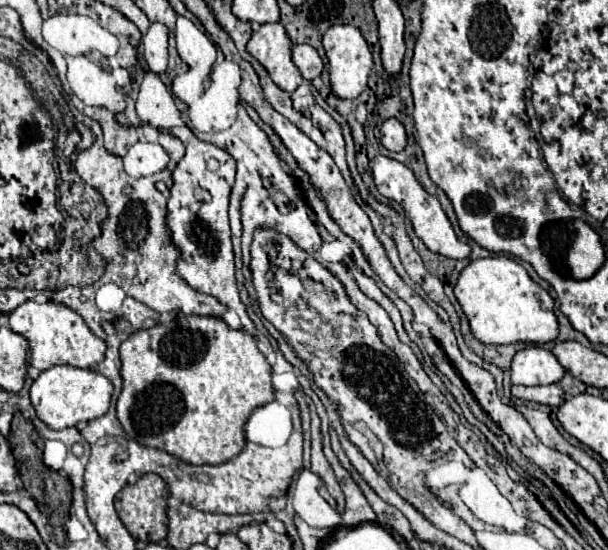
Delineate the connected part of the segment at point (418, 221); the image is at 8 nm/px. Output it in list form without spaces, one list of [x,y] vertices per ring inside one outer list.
[[[378,154],[378,156],[372,160],[372,176],[374,176],[374,182],[376,182],[376,186],[378,186],[378,192],[380,192],[382,196],[386,196],[386,198],[396,200],[396,202],[402,204],[404,212],[406,212],[408,218],[412,220],[412,226],[414,226],[416,234],[424,240],[424,244],[426,244],[432,252],[442,254],[442,256],[446,256],[446,258],[454,258],[454,260],[464,260],[464,258],[470,256],[470,252],[472,252],[470,244],[462,242],[462,240],[456,236],[456,232],[454,232],[454,228],[452,228],[452,222],[448,220],[446,212],[442,210],[438,198],[436,198],[436,196],[430,196],[430,194],[420,186],[420,182],[416,180],[414,172],[412,172],[408,166],[404,166],[402,162],[398,162],[398,160],[394,160],[394,158],[388,158],[388,156]]]

